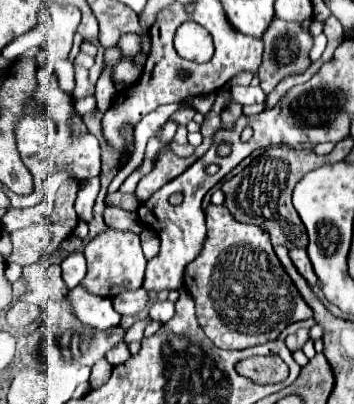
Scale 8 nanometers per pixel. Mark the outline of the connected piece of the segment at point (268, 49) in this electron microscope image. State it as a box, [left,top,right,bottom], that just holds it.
[258,19,312,93]

